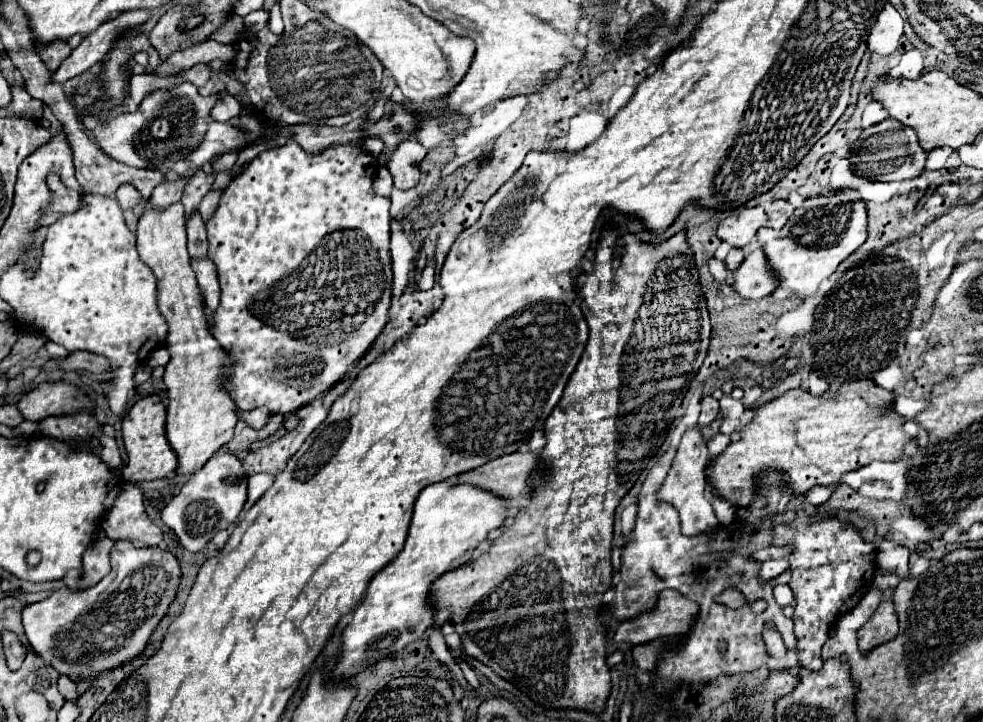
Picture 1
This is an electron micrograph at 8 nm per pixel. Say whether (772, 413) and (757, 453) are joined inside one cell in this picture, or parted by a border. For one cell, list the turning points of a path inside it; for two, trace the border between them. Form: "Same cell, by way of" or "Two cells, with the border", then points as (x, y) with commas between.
Same cell, by way of (763, 430)

